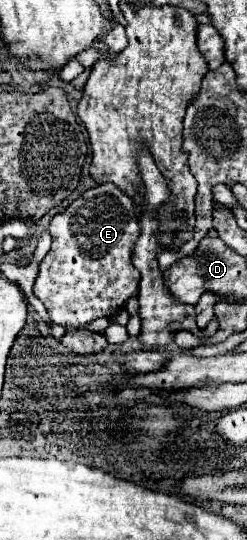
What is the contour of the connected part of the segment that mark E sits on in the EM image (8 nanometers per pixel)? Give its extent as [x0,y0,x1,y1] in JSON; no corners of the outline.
[33,183,139,327]

